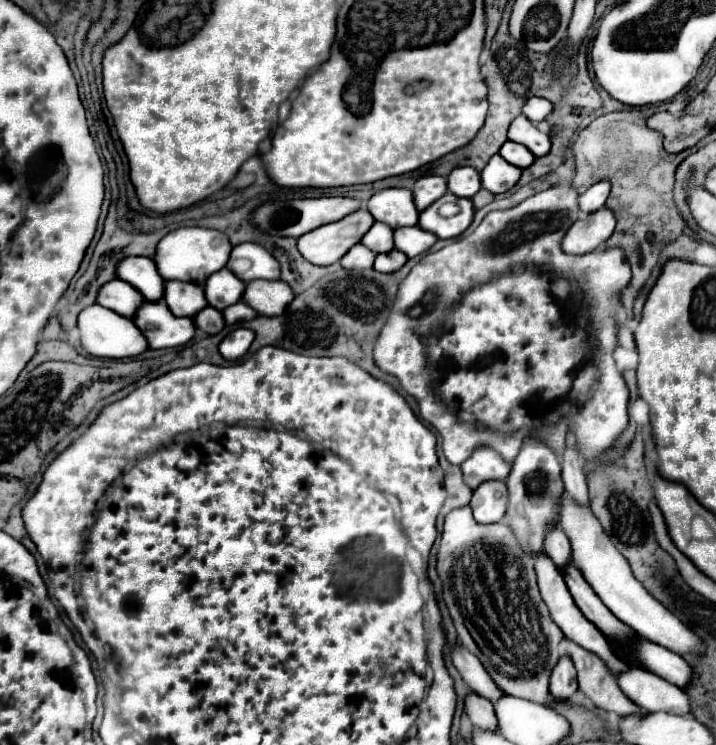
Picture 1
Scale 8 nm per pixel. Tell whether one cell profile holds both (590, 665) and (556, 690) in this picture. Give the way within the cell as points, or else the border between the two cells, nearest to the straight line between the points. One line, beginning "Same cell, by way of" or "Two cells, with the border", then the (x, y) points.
Two cells, with the border (563, 653), (571, 658), (571, 663), (574, 663), (575, 671), (577, 672), (577, 683), (579, 689)

